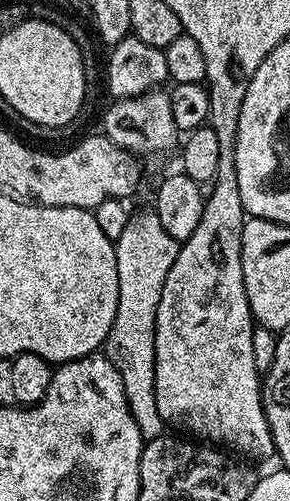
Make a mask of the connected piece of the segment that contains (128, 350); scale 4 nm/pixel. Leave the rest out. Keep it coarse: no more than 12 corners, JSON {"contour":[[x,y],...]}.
{"contour":[[156,211],[115,236],[119,302],[107,355],[142,437],[155,406],[155,318],[179,242]]}

